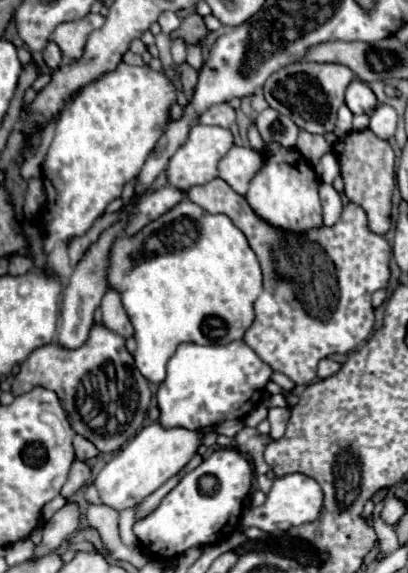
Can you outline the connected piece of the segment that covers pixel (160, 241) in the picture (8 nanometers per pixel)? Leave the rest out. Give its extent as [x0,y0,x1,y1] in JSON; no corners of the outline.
[108,200,262,384]

